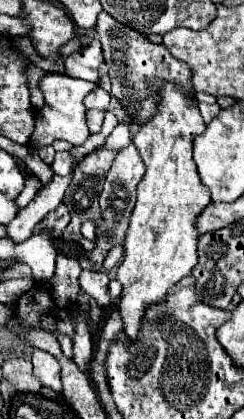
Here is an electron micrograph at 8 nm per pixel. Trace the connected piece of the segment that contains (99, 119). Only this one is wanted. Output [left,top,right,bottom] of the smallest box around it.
[86,110,104,134]

